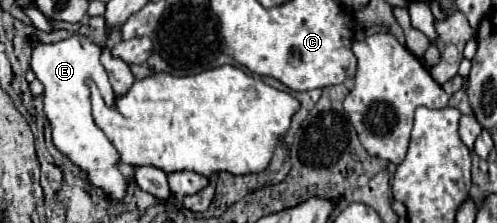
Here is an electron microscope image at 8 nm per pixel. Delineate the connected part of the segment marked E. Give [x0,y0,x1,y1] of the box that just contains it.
[29,35,131,199]

